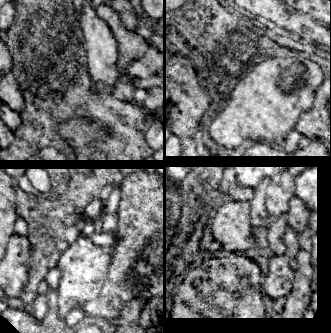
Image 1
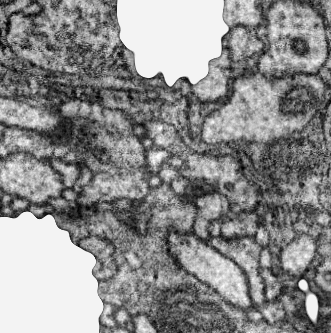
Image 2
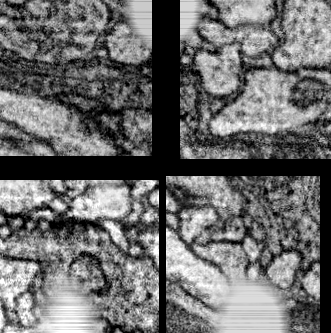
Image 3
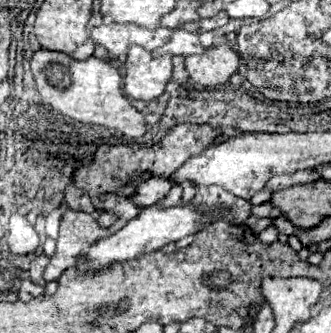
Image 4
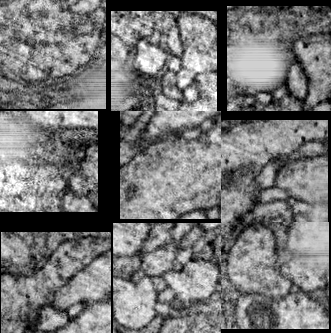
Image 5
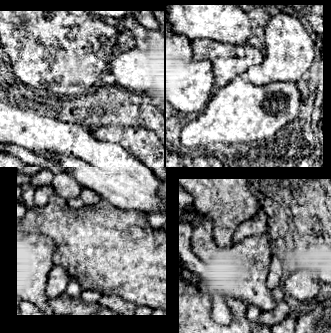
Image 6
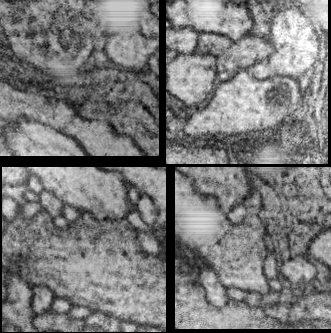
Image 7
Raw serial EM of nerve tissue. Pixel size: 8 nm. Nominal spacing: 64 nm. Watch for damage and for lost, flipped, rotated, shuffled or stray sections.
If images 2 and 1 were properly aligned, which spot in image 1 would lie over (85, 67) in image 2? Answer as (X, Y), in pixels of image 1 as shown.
(191, 273)

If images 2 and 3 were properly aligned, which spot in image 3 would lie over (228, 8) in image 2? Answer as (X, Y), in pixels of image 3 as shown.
(242, 0)

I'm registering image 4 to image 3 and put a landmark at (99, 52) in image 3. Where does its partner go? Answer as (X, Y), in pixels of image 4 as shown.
(237, 76)

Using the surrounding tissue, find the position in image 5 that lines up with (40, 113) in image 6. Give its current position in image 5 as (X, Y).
(63, 99)

